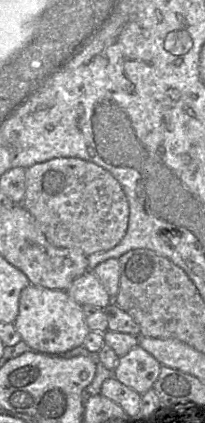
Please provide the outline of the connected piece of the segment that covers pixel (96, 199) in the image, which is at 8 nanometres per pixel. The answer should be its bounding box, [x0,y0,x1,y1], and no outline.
[21,157,129,256]

